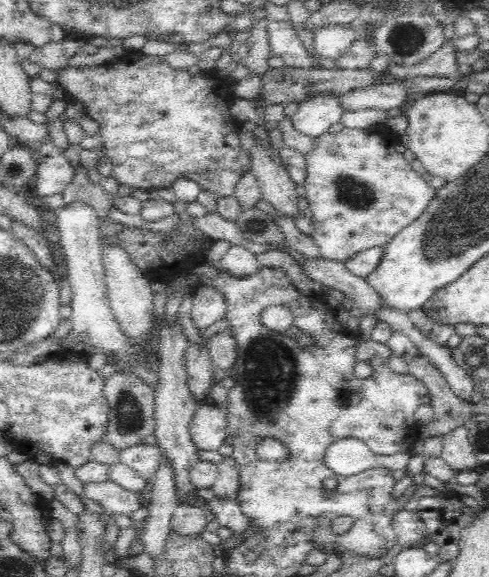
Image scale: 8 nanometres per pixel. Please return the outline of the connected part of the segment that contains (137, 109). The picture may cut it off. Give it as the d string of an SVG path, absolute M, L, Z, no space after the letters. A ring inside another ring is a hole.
M126 52L110 63L90 68L65 68L59 71L58 82L73 102L82 104L85 114L98 124L96 136L102 141L102 151L112 163L110 179L132 189L151 191L172 187L172 182L184 178L218 196L234 193L240 177L251 170L251 158L240 151L238 121L228 110L230 88L218 76L206 76L206 70L190 72L186 67L172 68L163 56L143 52Z

